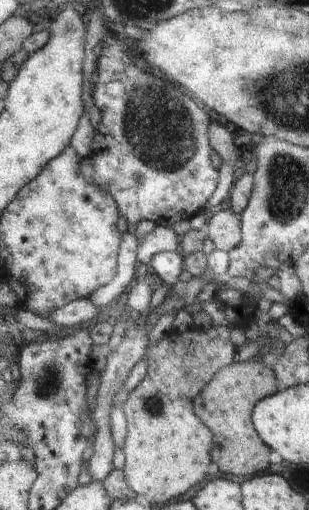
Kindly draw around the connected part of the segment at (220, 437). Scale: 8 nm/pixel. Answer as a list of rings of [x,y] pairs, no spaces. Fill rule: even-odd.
[[[259,358],[227,365],[213,382],[205,387],[205,394],[196,398],[197,414],[201,414],[201,420],[215,432],[217,442],[213,458],[217,464],[221,464],[225,474],[250,478],[267,473],[271,468],[272,446],[267,446],[257,432],[253,422],[253,410],[256,410],[259,402],[282,389],[274,367],[267,366]]]

